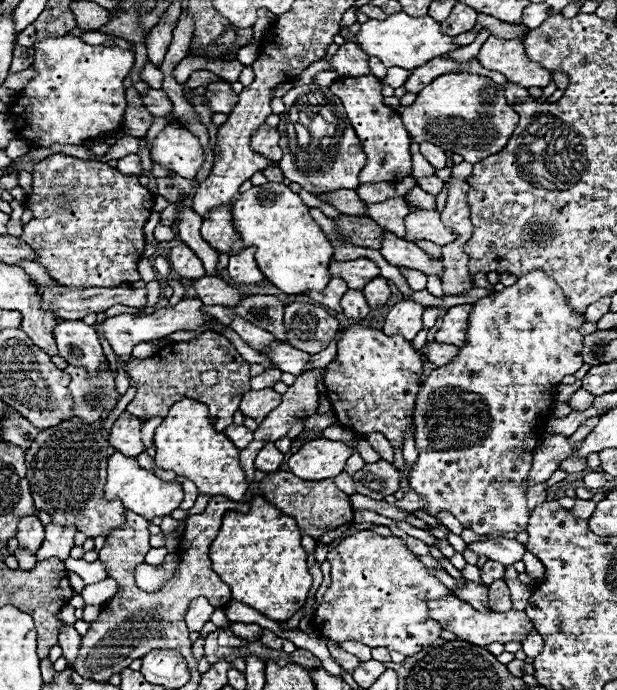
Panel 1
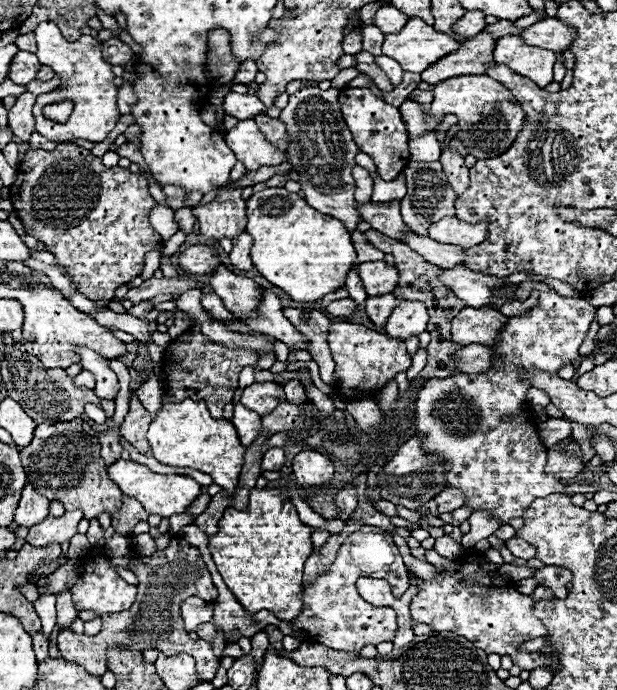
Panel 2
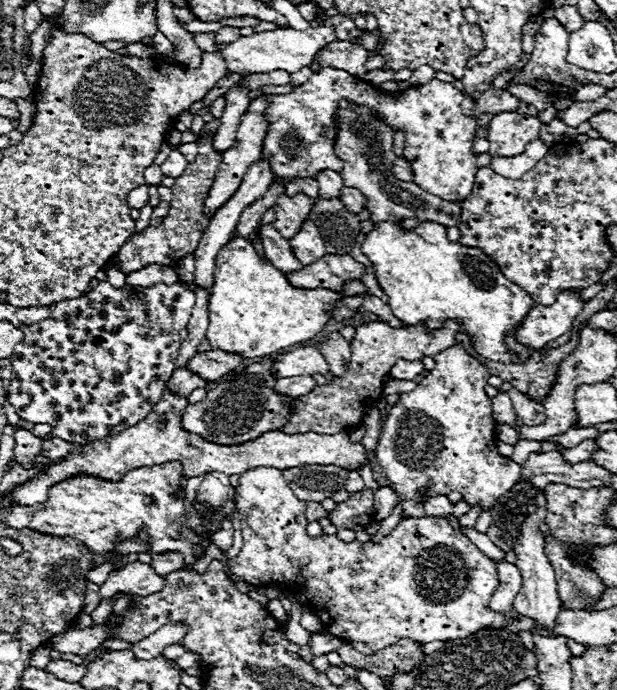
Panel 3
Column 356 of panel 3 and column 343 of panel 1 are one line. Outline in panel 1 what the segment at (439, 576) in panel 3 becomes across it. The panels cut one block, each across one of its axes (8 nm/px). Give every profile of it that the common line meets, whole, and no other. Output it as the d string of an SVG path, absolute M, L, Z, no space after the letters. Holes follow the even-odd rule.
M360 530L344 538L334 550L328 552L326 558L332 564L332 584L328 586L312 618L314 630L320 636L334 640L334 642L356 640L370 648L382 646L388 650L398 650L406 656L412 656L426 646L432 646L434 640L440 638L442 628L432 618L428 618L426 600L436 600L436 596L448 596L450 592L440 580L428 574L426 566L418 560L418 556L414 556L406 548L406 544L400 538L396 536L386 538L372 530Z

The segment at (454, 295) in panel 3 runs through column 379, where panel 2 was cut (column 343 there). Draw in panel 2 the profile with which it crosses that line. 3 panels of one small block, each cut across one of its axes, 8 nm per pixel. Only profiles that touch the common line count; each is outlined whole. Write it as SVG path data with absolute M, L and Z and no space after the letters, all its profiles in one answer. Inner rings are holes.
M266 188L246 200L248 226L254 238L250 258L256 270L274 286L282 288L294 302L316 302L328 292L344 286L348 270L354 266L356 250L344 224L328 214L320 214L298 194L286 188Z

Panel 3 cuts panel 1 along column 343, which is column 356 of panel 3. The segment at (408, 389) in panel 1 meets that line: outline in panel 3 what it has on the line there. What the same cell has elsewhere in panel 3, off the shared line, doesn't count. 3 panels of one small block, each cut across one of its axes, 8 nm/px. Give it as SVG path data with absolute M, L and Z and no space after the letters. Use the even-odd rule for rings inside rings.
M444 320L444 324L440 328L426 328L426 324L416 324L416 326L400 326L400 328L392 328L386 322L370 322L364 326L356 328L356 338L352 340L352 360L348 362L348 372L344 372L344 376L336 376L332 382L328 382L326 386L316 386L312 392L308 392L306 396L302 396L296 404L296 414L292 414L290 424L284 426L284 432L288 434L296 434L296 432L318 432L318 434L336 434L340 432L344 426L360 426L362 418L366 416L366 412L378 402L378 398L382 396L382 380L384 376L390 372L390 368L396 364L398 358L404 360L422 360L424 356L436 356L438 352L450 348L456 342L456 334L460 332L460 320Z

